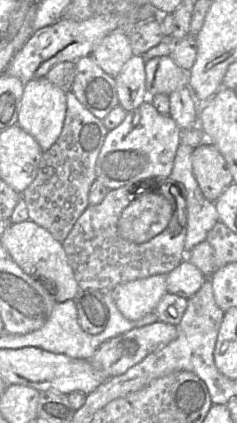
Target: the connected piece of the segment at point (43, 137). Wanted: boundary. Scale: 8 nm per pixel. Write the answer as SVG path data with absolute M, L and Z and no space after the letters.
M46 77L30 80L24 85L17 124L32 135L46 152L58 139L67 110L66 92L51 83Z

